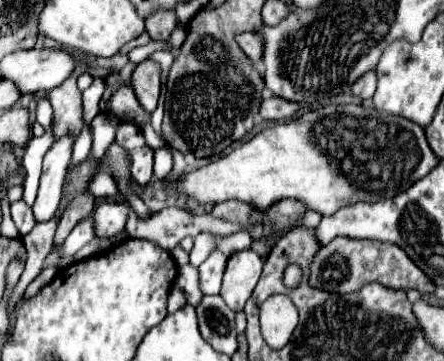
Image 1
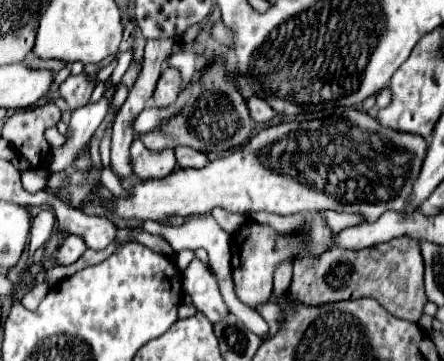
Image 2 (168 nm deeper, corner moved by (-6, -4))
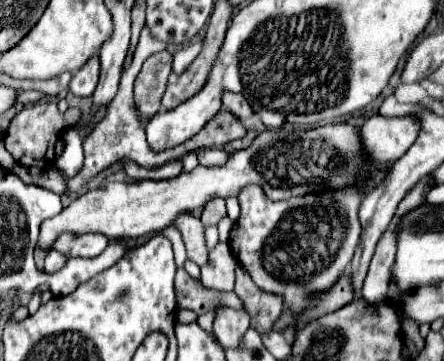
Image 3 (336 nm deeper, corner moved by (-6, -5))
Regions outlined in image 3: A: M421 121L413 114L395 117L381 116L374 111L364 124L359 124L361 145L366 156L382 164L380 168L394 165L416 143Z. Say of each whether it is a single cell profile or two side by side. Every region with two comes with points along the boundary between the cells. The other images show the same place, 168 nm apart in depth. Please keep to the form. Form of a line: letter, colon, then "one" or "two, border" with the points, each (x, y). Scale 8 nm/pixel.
A: one

